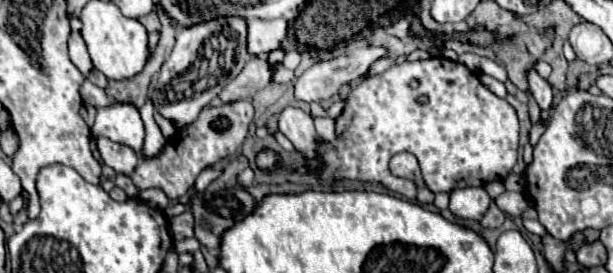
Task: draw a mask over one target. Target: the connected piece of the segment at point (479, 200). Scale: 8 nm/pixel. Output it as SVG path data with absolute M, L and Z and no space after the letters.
M458 188L450 192L450 212L456 218L464 220L480 220L492 198L486 194L484 188Z

